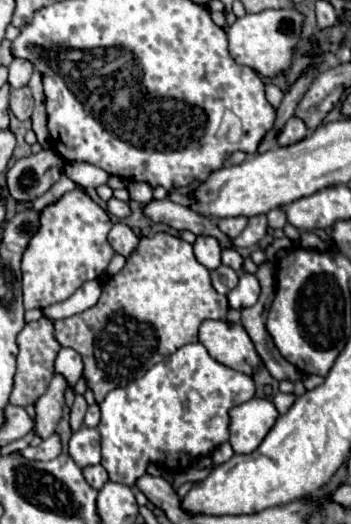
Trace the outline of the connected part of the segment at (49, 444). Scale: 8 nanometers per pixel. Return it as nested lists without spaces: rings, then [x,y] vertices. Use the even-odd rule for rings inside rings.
[[[52,433],[48,439],[44,439],[38,447],[26,447],[22,451],[24,457],[28,459],[38,459],[38,461],[50,461],[62,453],[62,439],[58,433]]]

